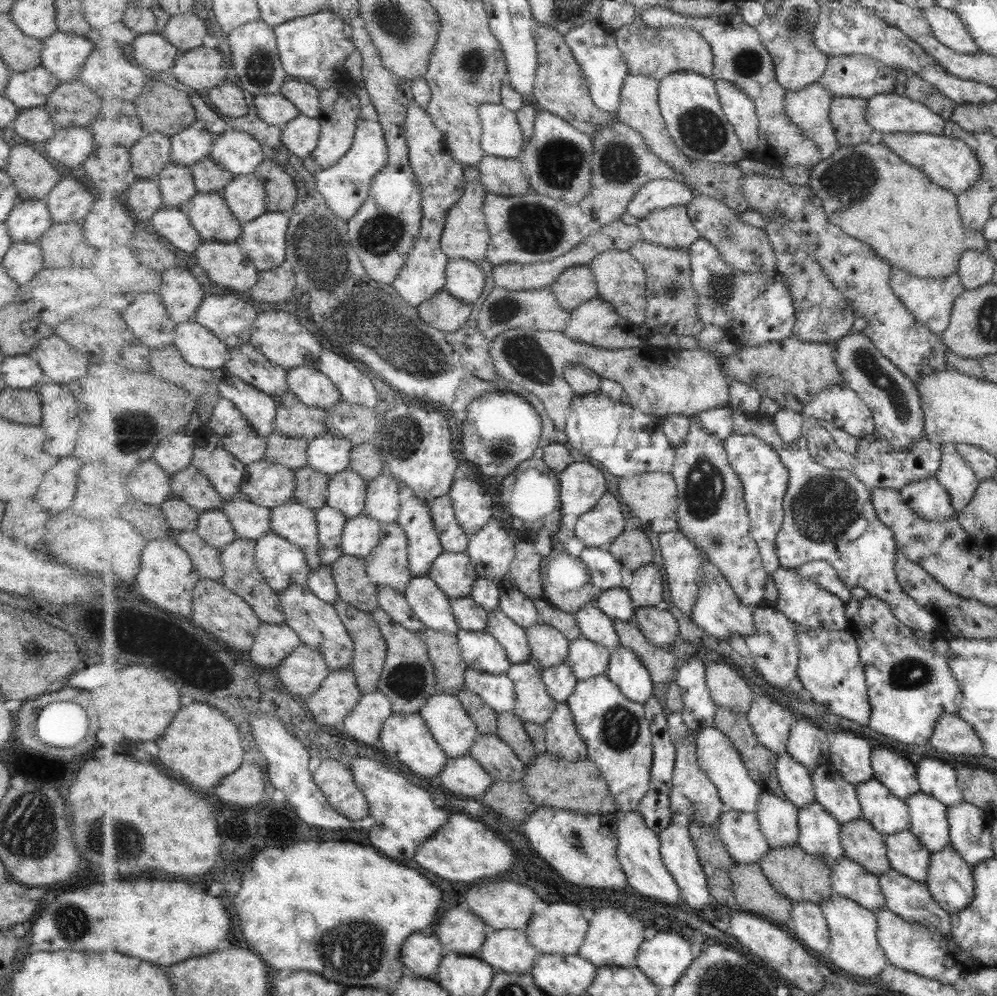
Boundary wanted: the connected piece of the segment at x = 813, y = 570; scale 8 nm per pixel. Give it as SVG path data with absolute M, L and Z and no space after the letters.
M828 560L811 561L795 569L800 572L800 576L814 580L833 594L839 595L846 603L853 599L851 588L839 578L837 569Z

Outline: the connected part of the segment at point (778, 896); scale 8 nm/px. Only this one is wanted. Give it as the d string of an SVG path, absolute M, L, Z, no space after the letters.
M736 863L730 869L730 878L732 881L736 902L742 910L750 910L751 913L762 914L763 917L771 918L775 922L785 922L793 917L794 902L782 891L778 891L767 876L760 863L741 864Z

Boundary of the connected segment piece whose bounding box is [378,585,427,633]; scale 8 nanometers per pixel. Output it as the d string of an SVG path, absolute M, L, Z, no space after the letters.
M378 585L378 601L380 607L386 610L391 615L391 618L394 618L395 622L402 624L409 630L417 633L427 627L424 622L417 618L406 599L406 593L390 586Z

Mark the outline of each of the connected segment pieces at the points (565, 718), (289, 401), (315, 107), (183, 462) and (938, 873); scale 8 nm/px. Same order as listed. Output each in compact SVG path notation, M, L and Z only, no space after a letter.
M566 702L558 703L553 716L544 726L545 750L567 761L583 761L588 758L588 747L575 725L574 716Z
M290 390L272 397L278 406L275 432L308 441L328 434L328 409L307 406Z
M288 78L281 93L298 106L301 115L317 119L322 113L320 90L310 82Z
M184 431L164 438L154 452L154 459L172 476L193 462L195 438Z
M950 846L930 853L930 867L924 883L938 905L950 915L963 910L973 898L971 868Z

